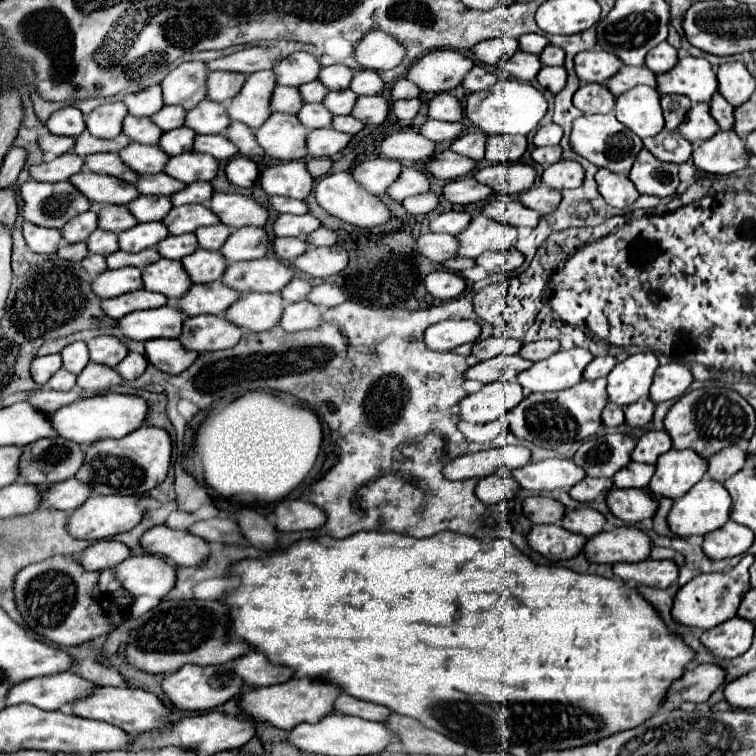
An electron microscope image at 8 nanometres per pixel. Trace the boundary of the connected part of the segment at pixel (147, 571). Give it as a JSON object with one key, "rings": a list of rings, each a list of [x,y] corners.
{"rings":[[[136,555],[114,567],[118,581],[130,595],[150,595],[164,599],[176,585],[174,563],[158,555]]]}

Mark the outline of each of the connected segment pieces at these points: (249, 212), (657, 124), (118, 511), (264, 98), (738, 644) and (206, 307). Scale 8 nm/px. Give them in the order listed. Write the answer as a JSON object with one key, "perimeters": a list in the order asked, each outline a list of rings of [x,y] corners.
{"perimeters":[[[[216,193],[210,201],[210,209],[232,229],[246,225],[264,227],[268,221],[268,211],[256,199],[240,193]]],[[[638,85],[626,91],[626,95],[616,97],[614,113],[618,121],[622,121],[642,139],[654,137],[664,129],[660,93],[646,85]]],[[[92,495],[68,519],[68,531],[76,539],[92,539],[92,541],[100,541],[106,537],[114,537],[118,533],[126,533],[134,529],[146,513],[146,509],[140,505],[140,499],[142,497],[138,495],[128,495],[128,497],[126,495]]],[[[258,71],[250,75],[242,91],[232,99],[228,113],[232,121],[242,121],[252,129],[258,129],[270,115],[270,99],[276,87],[274,71]]],[[[734,617],[728,619],[726,623],[706,631],[700,639],[702,643],[718,657],[722,659],[732,659],[742,655],[754,637],[754,623],[742,617]]],[[[222,281],[206,283],[206,285],[192,285],[190,291],[178,301],[178,309],[182,313],[190,315],[202,315],[202,313],[214,313],[224,315],[242,293],[234,291],[228,285],[222,285]]]]}

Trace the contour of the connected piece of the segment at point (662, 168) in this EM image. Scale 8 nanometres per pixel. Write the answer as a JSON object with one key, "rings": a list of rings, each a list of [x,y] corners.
{"rings":[[[648,149],[638,153],[638,159],[634,161],[628,177],[642,195],[670,197],[680,185],[678,165],[656,159]]]}

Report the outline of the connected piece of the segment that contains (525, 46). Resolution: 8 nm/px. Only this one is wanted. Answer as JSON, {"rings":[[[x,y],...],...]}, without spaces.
{"rings":[[[540,33],[522,35],[518,41],[520,41],[520,51],[526,51],[526,53],[536,53],[536,51],[542,53],[542,51],[550,45],[548,37],[544,37],[544,35],[540,35]]]}

